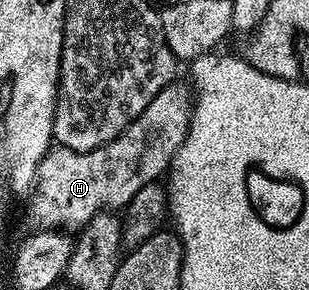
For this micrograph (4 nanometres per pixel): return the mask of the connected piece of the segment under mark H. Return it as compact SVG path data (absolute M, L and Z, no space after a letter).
M174 81L158 93L155 101L147 105L145 112L118 139L112 139L99 149L76 151L56 145L50 146L49 152L37 166L37 182L27 196L29 208L26 209L25 215L29 218L30 228L43 231L60 229L69 233L72 232L72 227L80 229L87 226L103 210L124 208L125 204L131 201L131 197L135 197L135 193L143 189L143 185L158 182L168 172L175 153L181 148L189 132L190 114L190 88L186 84L184 87L181 81Z

